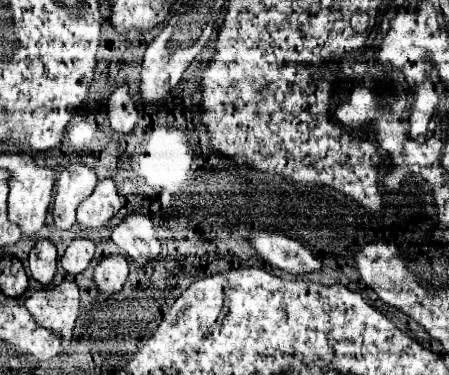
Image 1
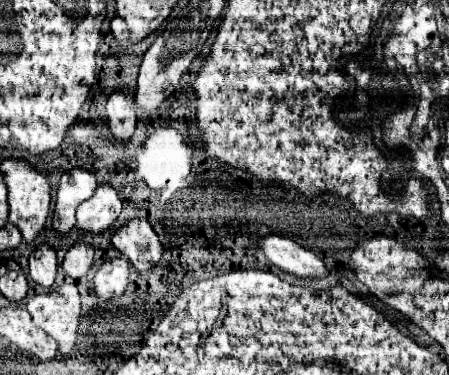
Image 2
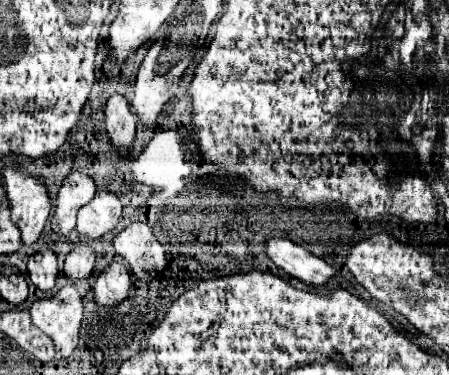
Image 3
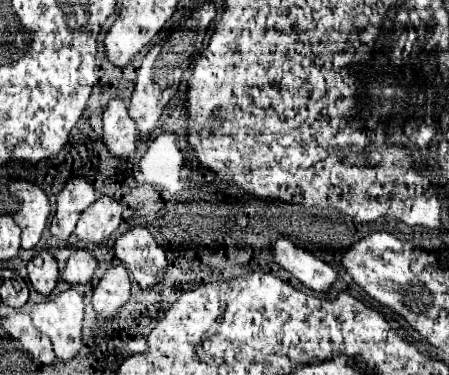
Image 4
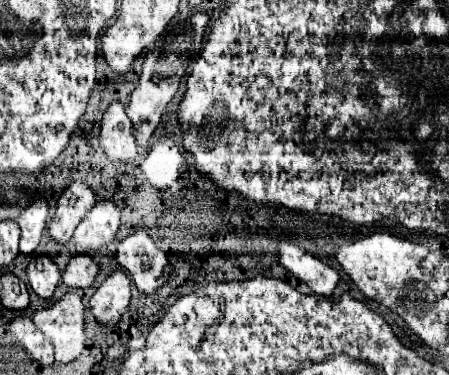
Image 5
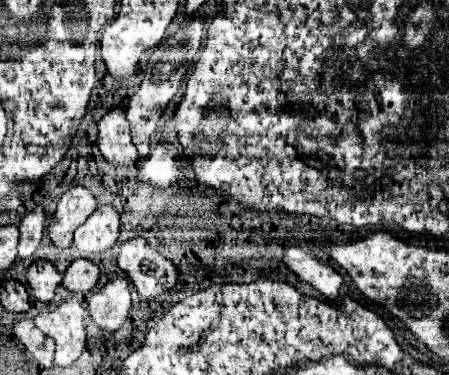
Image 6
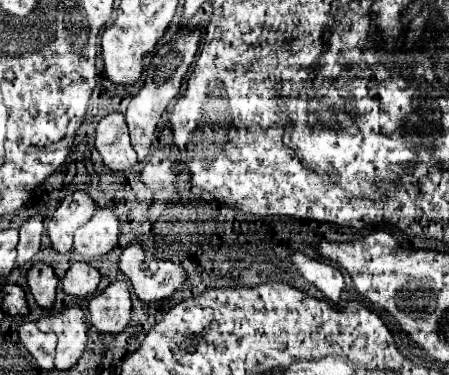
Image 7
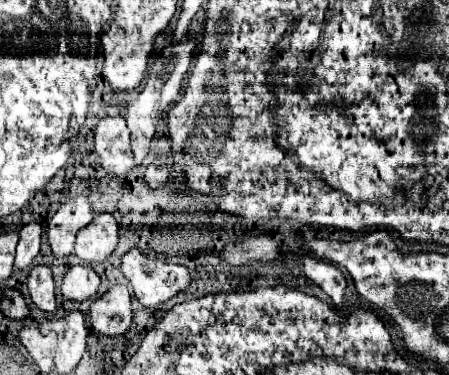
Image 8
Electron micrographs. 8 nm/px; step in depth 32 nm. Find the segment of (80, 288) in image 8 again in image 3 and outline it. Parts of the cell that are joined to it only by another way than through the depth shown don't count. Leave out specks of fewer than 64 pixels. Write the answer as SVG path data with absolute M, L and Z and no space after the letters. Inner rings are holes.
M78 244L70 254L66 254L66 260L64 260L64 274L72 280L80 280L80 278L86 278L92 274L92 268L94 268L94 252L90 246L86 244Z

